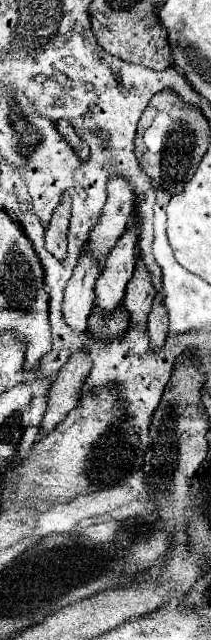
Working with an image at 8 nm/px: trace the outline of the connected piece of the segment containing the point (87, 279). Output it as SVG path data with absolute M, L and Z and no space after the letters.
M81 255L73 271L73 277L67 283L61 311L63 311L65 323L75 333L83 333L87 329L87 317L93 309L93 299L95 299L93 285L99 273L101 273L101 267L91 267L91 263L87 263L87 259L83 259Z

